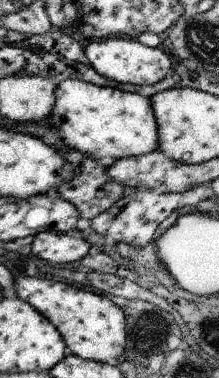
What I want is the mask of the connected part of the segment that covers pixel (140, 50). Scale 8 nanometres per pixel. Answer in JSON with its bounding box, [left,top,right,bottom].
[86,38,171,85]

